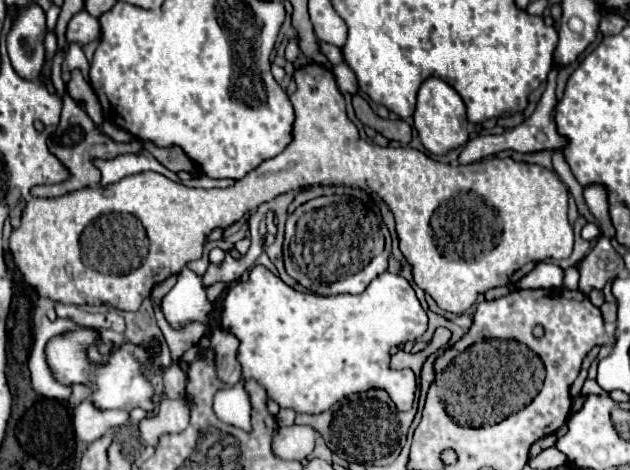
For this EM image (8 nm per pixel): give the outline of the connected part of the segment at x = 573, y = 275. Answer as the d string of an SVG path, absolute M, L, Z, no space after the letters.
M572 266L564 271L563 287L570 290L578 289L580 274L577 267Z

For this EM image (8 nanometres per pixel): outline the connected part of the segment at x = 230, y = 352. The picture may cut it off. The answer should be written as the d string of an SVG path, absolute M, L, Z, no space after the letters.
M214 330L210 344L212 344L212 350L214 350L214 358L216 358L214 362L216 362L218 378L226 386L234 386L240 380L240 372L242 372L242 368L236 360L238 340L224 330Z

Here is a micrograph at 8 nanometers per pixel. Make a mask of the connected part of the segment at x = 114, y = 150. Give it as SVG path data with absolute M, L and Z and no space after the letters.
M66 94L64 96L64 108L62 108L62 118L58 124L58 130L48 138L48 150L62 162L68 164L68 172L70 178L64 180L64 184L48 184L48 186L36 186L32 188L32 196L40 196L40 198L56 198L56 196L64 196L72 190L80 190L80 188L88 188L88 186L96 186L100 182L100 170L92 164L94 158L112 158L124 152L140 152L140 142L130 142L130 144L116 144L114 140L110 140L108 136L104 136L98 126L88 118L88 114L76 106L76 102Z

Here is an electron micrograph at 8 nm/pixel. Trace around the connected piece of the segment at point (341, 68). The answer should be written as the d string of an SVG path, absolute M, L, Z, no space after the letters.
M342 62L334 68L334 78L336 78L338 88L342 92L354 92L356 90L356 76L346 63Z

